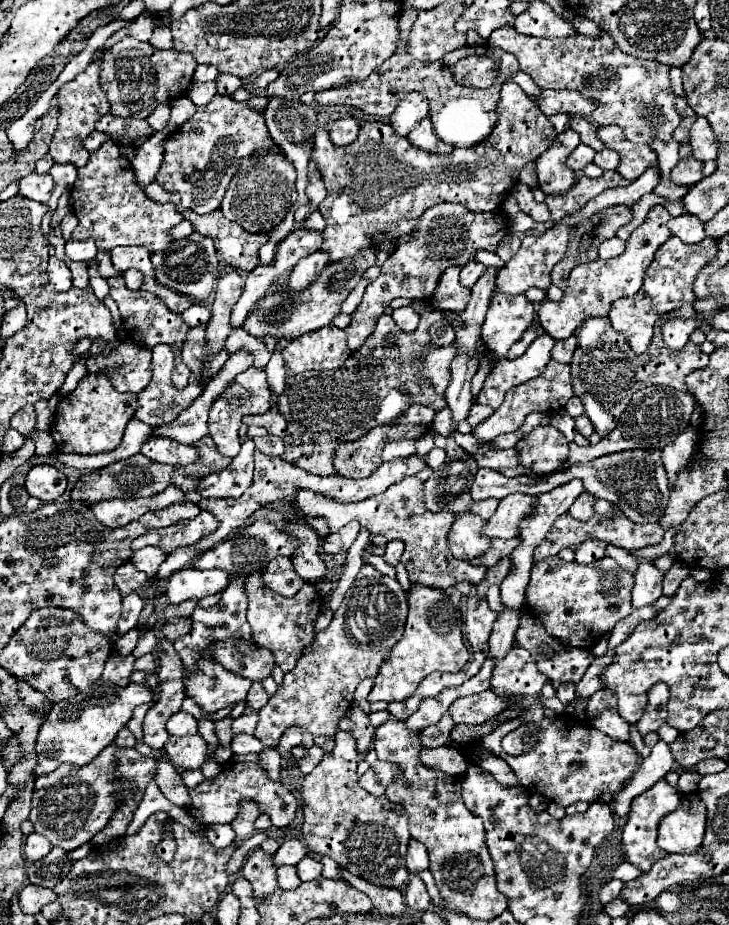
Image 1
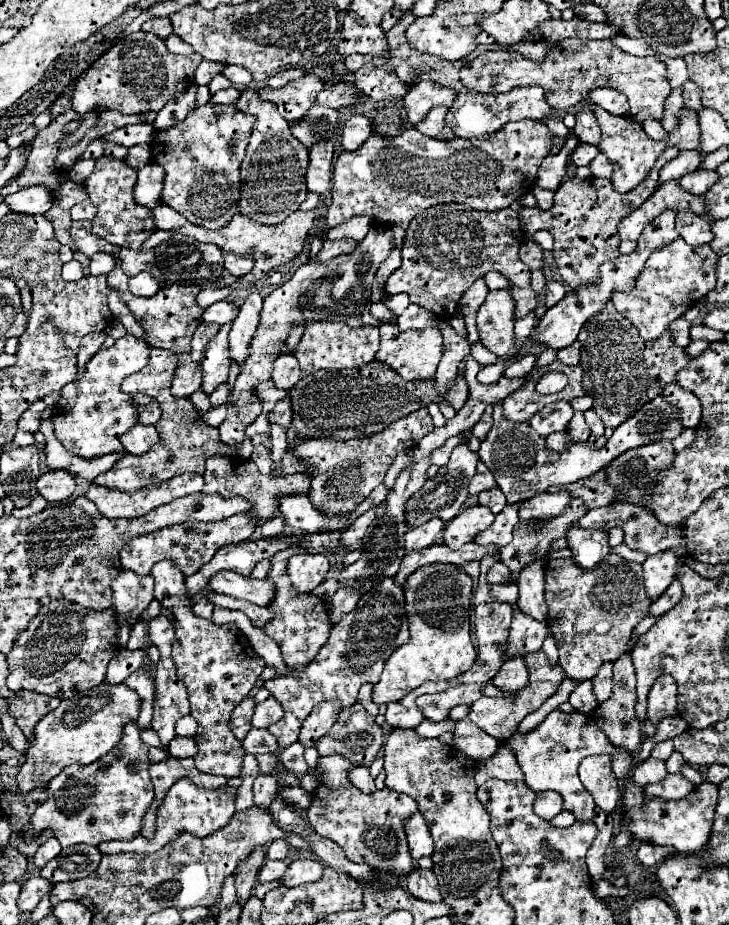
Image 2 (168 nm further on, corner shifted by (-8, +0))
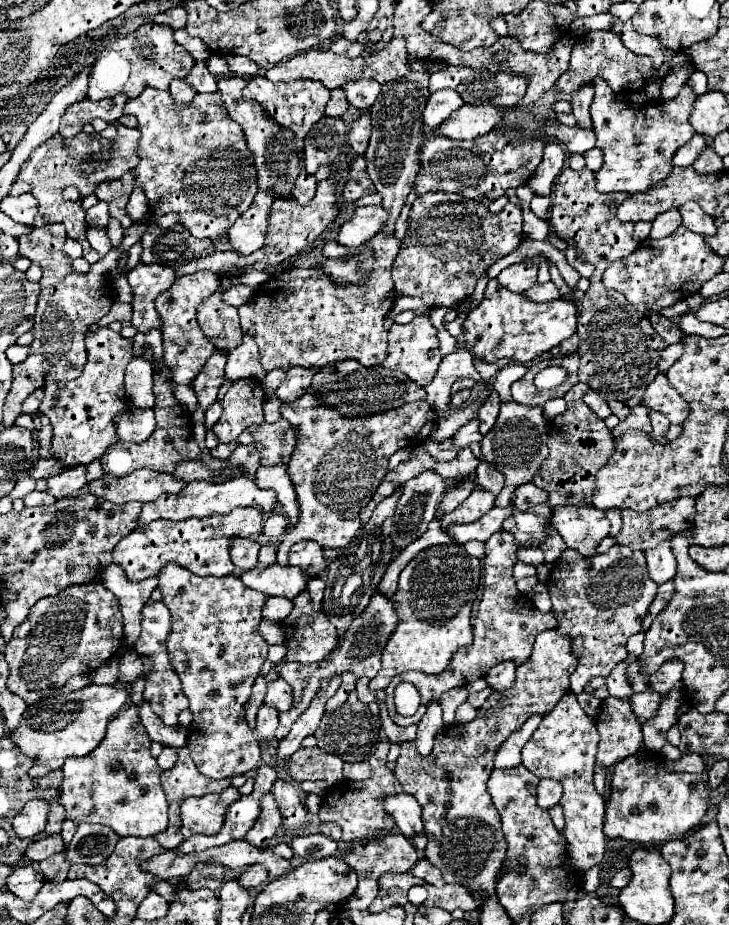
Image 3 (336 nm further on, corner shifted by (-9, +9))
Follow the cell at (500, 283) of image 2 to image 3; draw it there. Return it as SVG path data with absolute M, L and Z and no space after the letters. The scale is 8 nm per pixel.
M525 260L521 264L513 264L509 268L505 268L499 274L499 284L505 286L507 290L515 290L515 292L525 292L527 288L531 288L537 282L537 262Z

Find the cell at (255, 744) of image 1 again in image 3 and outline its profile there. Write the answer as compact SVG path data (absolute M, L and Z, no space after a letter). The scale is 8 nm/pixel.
M261 706L257 712L257 734L261 740L273 740L273 734L277 730L277 710L273 710L273 706Z

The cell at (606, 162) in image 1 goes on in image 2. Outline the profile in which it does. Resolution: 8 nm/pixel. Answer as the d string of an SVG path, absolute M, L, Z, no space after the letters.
M598 153L598 157L592 161L590 165L590 171L594 177L612 177L612 161L606 159L604 153Z

